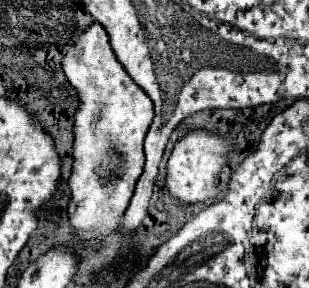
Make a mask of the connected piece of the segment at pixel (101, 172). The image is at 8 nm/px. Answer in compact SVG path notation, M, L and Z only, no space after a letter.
M93 22L67 52L63 72L81 102L75 114L75 162L69 178L71 200L67 206L69 220L79 244L99 246L121 222L143 172L143 138L153 120L153 102L117 62L109 36L99 22Z

